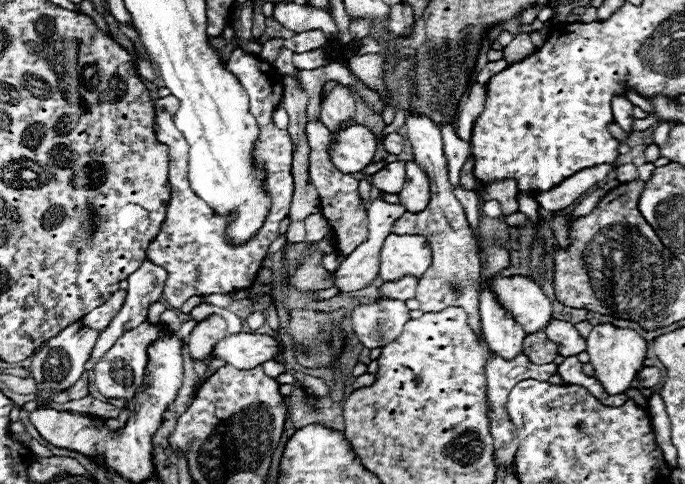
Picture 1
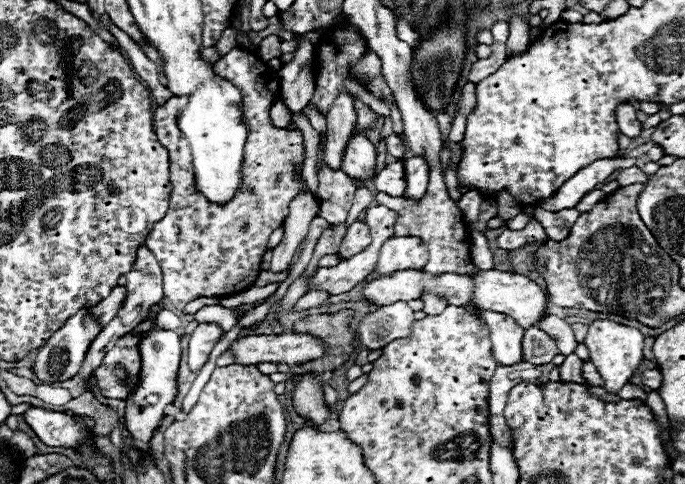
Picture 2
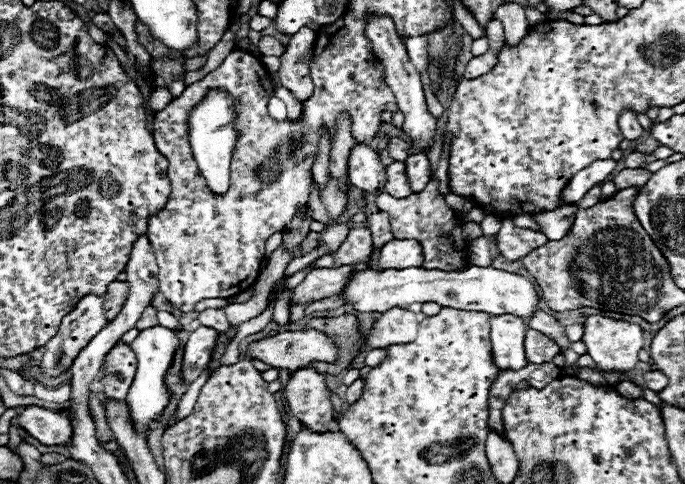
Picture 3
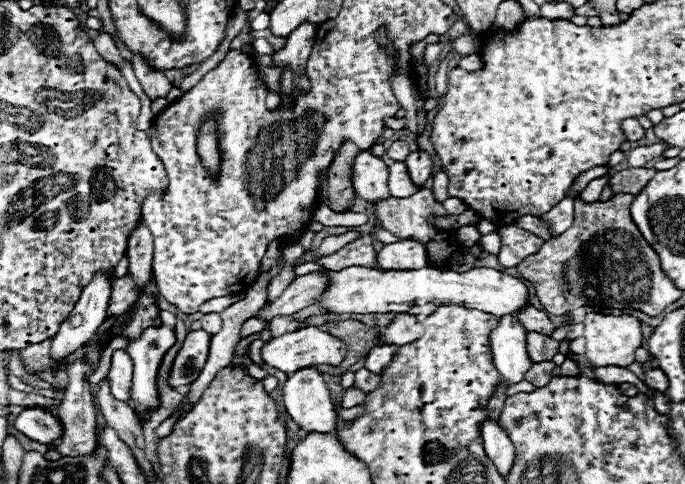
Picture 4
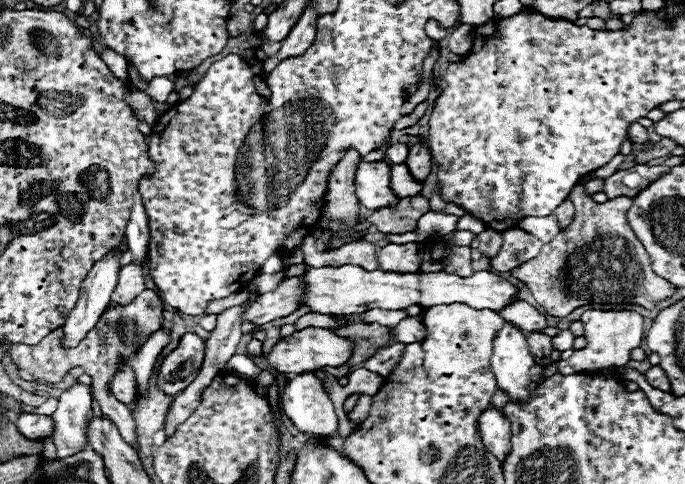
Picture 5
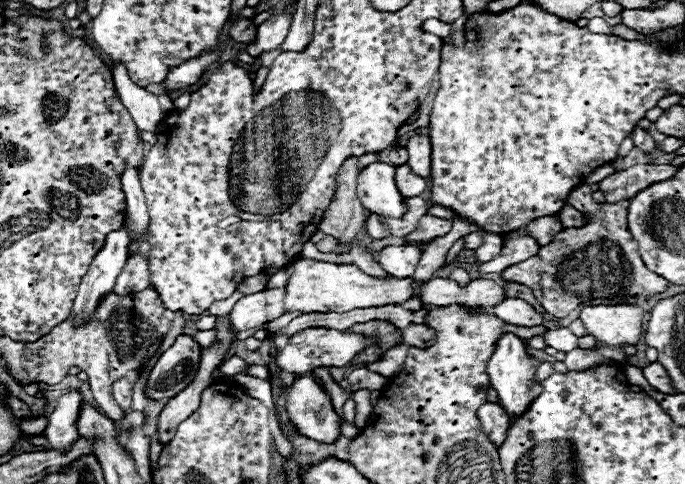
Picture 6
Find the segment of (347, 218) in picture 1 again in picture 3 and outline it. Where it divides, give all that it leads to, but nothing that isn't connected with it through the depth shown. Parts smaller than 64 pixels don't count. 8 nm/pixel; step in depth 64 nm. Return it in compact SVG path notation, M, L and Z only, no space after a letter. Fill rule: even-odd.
M330 180L328 186L320 192L320 198L322 198L326 210L330 212L332 220L336 220L336 218L344 212L344 206L346 206L346 194L342 194L342 192L336 190L336 182L334 182L334 180ZM354 228L350 230L348 238L342 242L342 246L332 254L334 268L340 266L352 266L358 262L372 262L372 234L368 228Z

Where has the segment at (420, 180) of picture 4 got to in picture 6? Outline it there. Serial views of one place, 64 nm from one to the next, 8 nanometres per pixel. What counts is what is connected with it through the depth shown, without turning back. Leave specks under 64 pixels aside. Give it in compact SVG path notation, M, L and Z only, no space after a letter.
M416 134L408 140L408 166L422 178L430 176L430 156L432 156L432 144L430 138L424 134Z

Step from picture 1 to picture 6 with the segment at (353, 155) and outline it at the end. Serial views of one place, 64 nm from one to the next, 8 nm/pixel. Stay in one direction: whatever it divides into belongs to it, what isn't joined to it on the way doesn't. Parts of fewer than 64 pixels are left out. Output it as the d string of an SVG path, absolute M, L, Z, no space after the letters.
M384 162L370 164L358 174L358 198L368 212L386 218L400 218L408 210L394 184L394 166Z

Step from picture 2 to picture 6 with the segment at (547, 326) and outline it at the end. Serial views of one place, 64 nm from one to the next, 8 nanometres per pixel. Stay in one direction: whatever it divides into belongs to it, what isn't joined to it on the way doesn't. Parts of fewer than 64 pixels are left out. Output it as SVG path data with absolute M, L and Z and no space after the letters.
M504 298L494 306L494 312L500 320L516 326L540 326L544 322L542 316L520 298Z

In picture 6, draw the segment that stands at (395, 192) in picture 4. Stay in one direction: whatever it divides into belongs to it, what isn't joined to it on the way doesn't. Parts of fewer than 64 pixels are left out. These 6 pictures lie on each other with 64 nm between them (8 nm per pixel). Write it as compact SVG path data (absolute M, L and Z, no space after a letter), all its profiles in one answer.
M402 164L400 168L396 168L394 180L396 180L398 192L400 192L404 198L420 196L420 194L426 190L426 186L428 186L428 184L426 184L426 178L414 174L412 168L406 166L406 164Z

